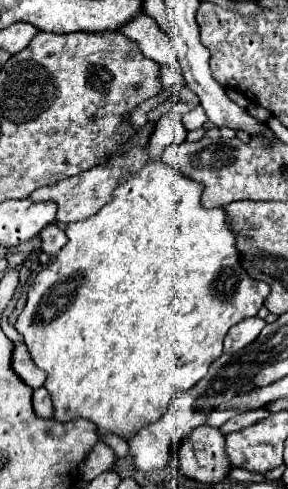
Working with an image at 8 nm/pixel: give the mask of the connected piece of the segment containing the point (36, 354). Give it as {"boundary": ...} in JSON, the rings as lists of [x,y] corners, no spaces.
{"boundary":[[[152,159],[136,175],[126,177],[114,189],[112,201],[104,209],[100,209],[94,217],[88,217],[78,223],[70,223],[66,229],[68,243],[64,245],[60,255],[54,259],[54,263],[50,263],[46,269],[36,273],[36,277],[32,279],[28,287],[28,303],[16,321],[16,329],[22,335],[34,365],[46,371],[48,375],[44,387],[50,391],[56,421],[66,423],[82,417],[96,425],[100,437],[114,433],[124,441],[130,439],[136,429],[142,429],[148,423],[158,421],[170,407],[170,401],[176,393],[192,389],[206,375],[208,365],[212,365],[222,355],[222,341],[228,329],[246,317],[254,317],[258,309],[264,305],[270,287],[266,287],[266,283],[262,281],[252,279],[242,269],[236,251],[236,237],[226,223],[226,213],[222,209],[204,209],[200,205],[200,195],[202,189],[198,183],[190,181],[188,177],[182,177],[180,173],[174,173],[174,169],[164,165],[162,161]]]}

